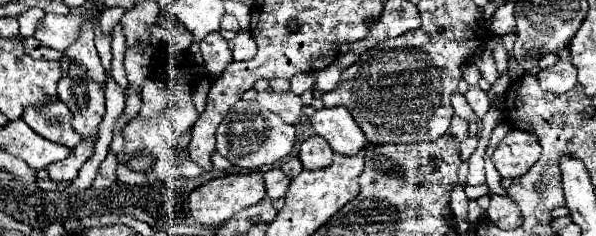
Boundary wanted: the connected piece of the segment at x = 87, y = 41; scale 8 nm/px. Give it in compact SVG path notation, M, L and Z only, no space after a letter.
M86 21L84 27L82 27L82 35L78 37L78 43L74 43L68 51L66 51L66 57L84 67L86 69L86 75L96 81L100 87L106 85L106 73L104 73L104 67L100 63L100 57L98 57L98 51L94 47L94 29L92 29L92 23Z

